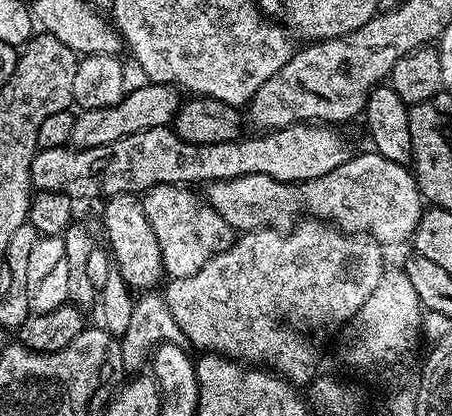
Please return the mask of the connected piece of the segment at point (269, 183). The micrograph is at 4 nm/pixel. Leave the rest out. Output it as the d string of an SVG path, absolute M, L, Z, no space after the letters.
M374 150L352 155L327 175L303 183L285 183L266 174L239 176L226 182L211 182L204 187L204 201L235 232L276 229L288 231L301 212L326 221L348 234L369 234L382 246L410 241L421 222L425 202L416 178L406 166L395 164Z

